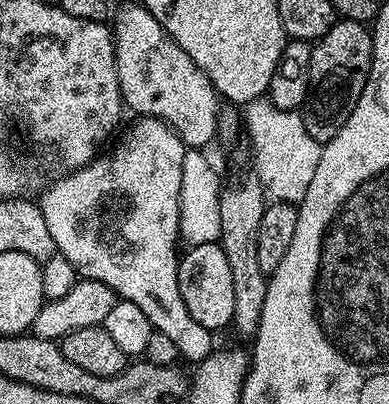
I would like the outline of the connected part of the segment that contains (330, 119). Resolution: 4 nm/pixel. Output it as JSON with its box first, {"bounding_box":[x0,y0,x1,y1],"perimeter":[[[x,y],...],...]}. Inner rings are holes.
{"bounding_box":[301,18,371,144],"perimeter":[[[348,18],[336,20],[333,28],[329,28],[329,32],[312,45],[309,88],[301,115],[305,130],[313,140],[322,144],[333,140],[333,136],[341,132],[341,124],[349,120],[357,100],[361,100],[365,80],[371,71],[371,60],[371,30],[364,23]]]}

